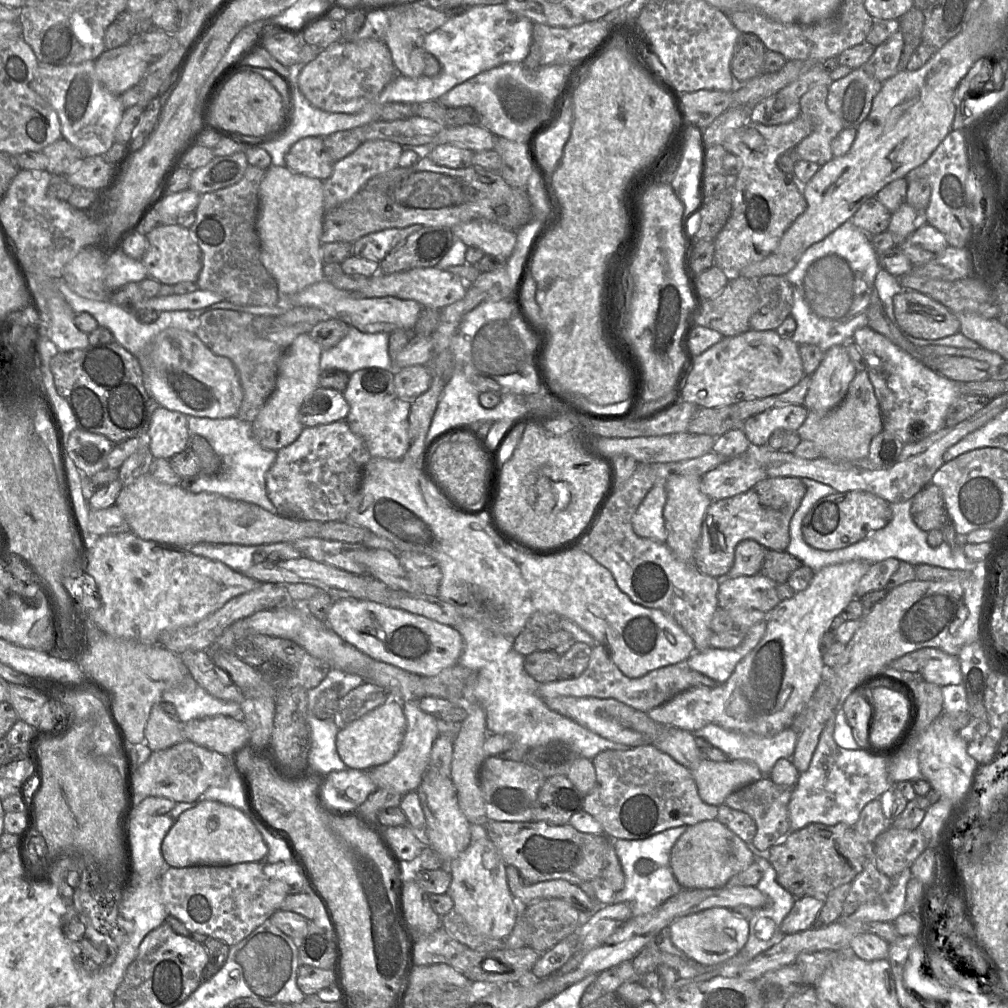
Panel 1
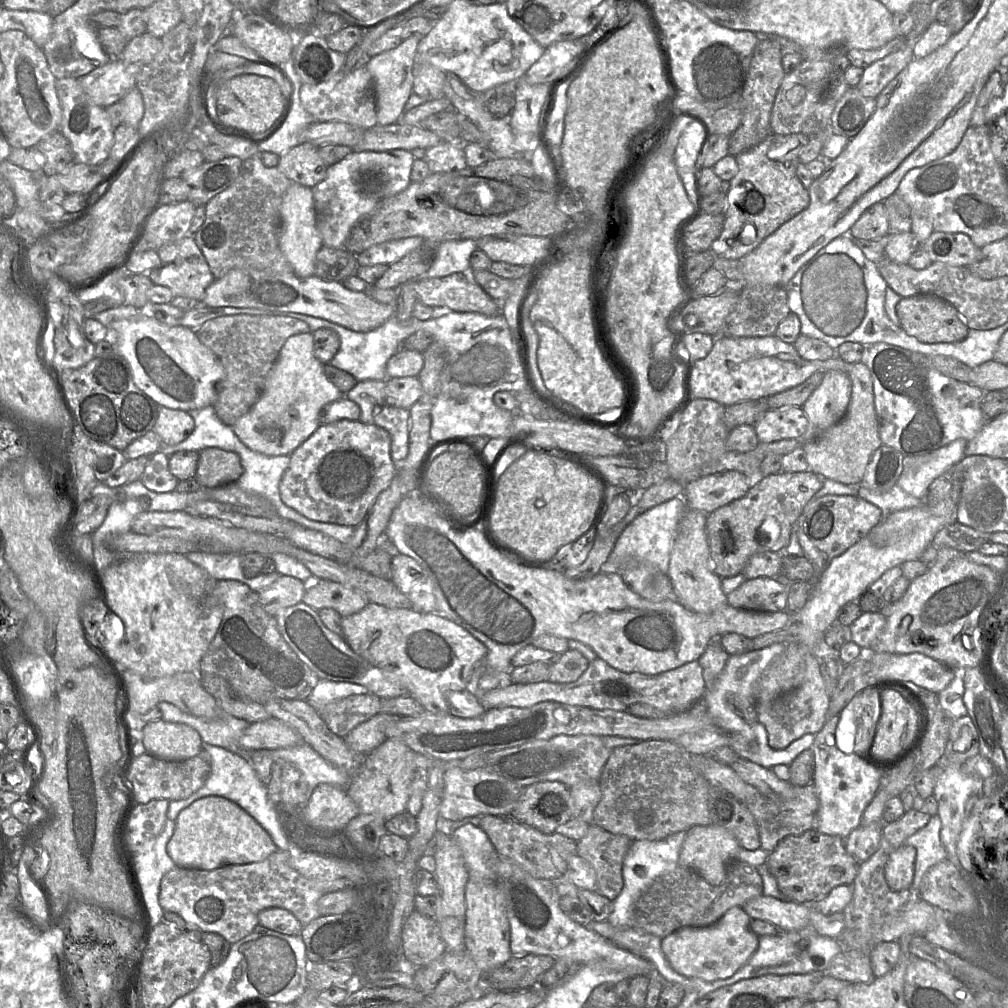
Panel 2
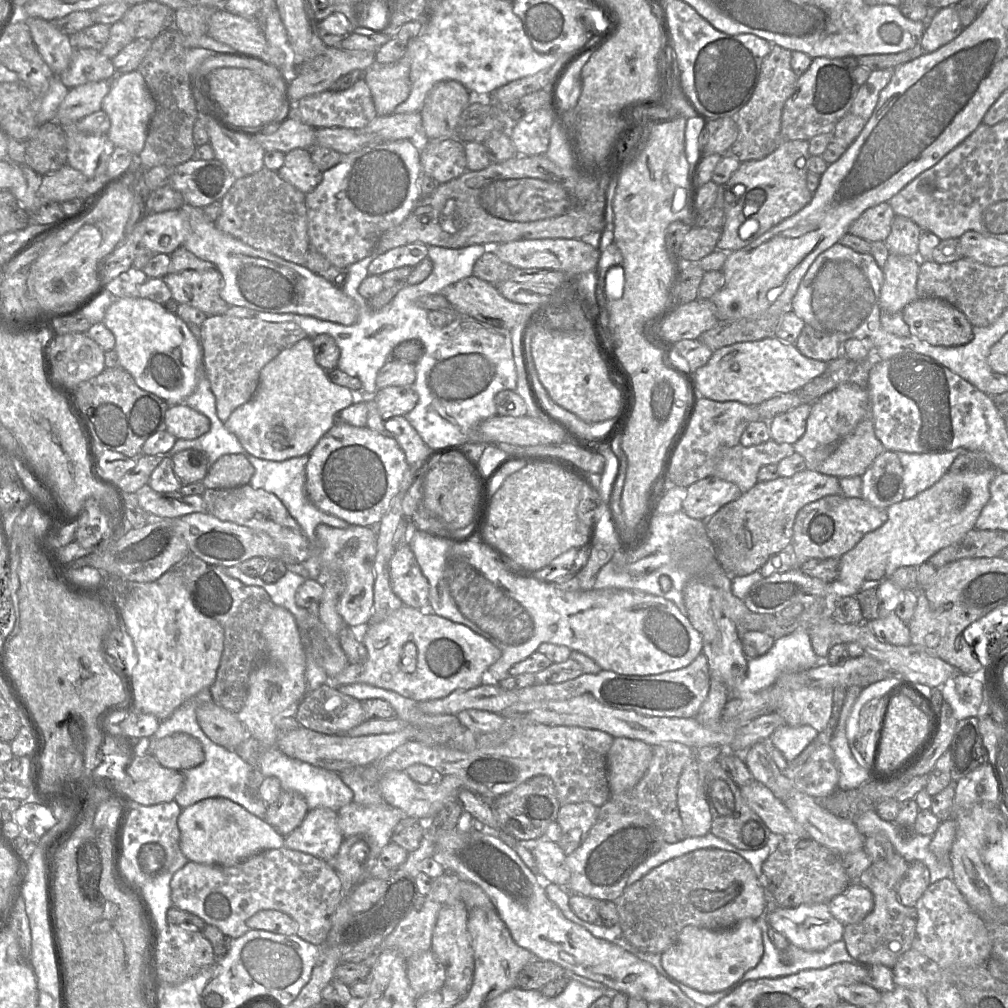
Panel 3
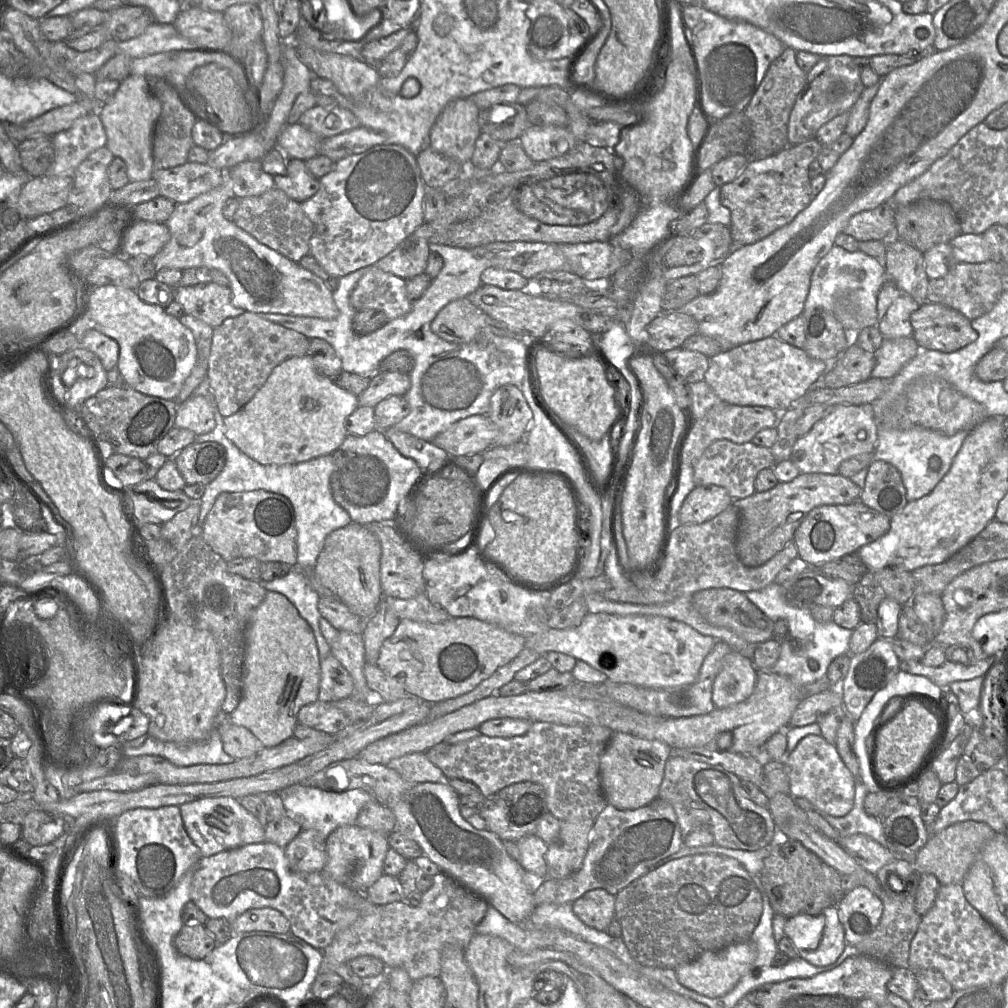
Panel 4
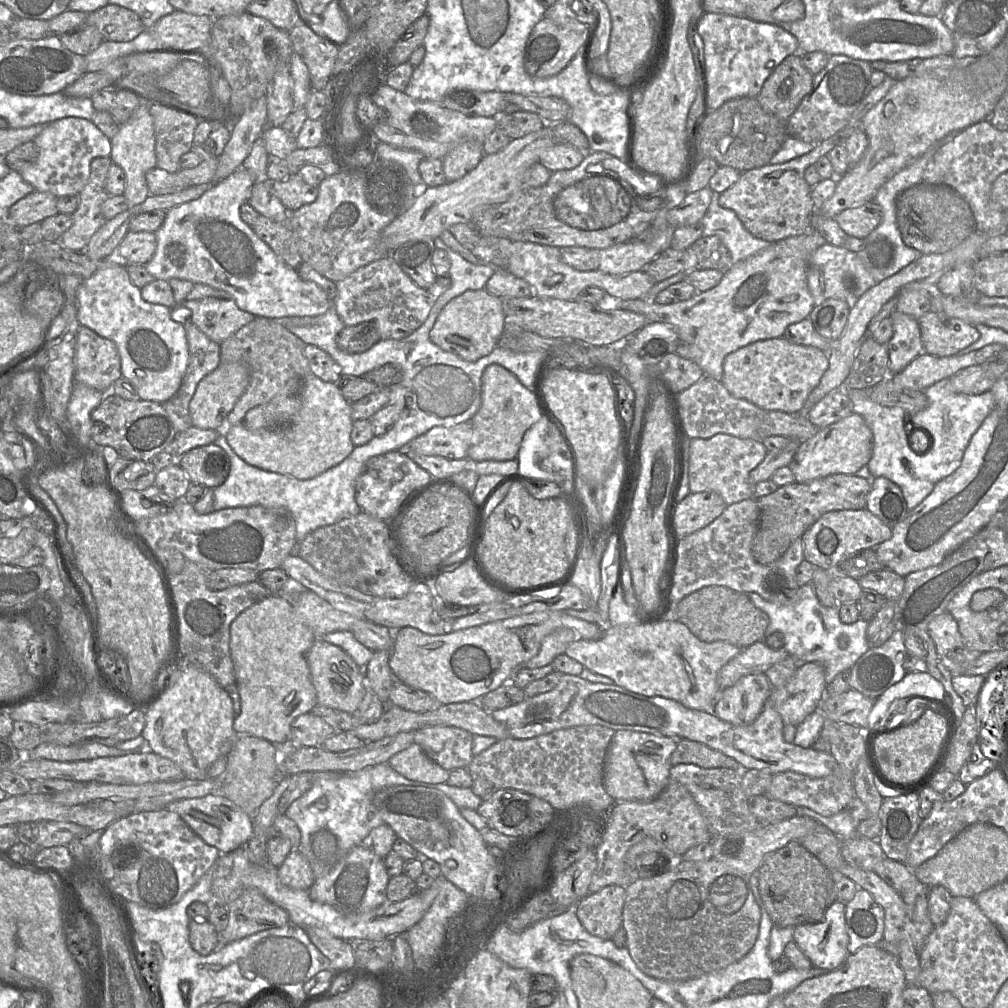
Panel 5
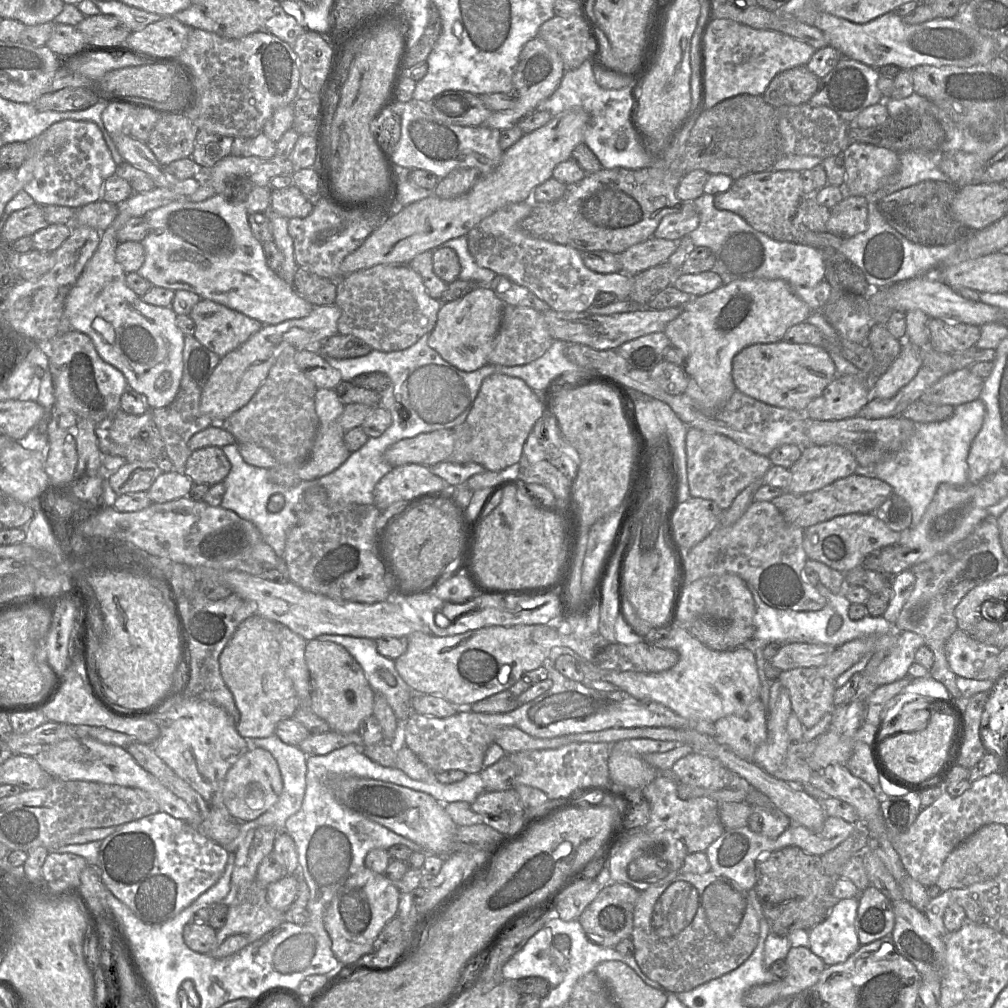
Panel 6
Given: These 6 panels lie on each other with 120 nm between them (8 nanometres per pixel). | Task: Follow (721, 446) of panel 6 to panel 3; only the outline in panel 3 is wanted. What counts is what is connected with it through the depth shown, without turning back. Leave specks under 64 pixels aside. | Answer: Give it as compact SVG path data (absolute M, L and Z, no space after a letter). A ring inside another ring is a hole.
M773 440L752 447L721 447L715 457L713 476L736 484L746 493L759 482L758 473L763 466L778 464L794 452L794 445Z

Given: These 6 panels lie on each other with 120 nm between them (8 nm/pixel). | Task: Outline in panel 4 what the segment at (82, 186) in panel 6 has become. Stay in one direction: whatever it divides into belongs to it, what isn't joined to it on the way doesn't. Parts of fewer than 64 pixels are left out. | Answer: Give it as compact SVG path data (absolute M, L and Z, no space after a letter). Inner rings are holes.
M96 113L76 119L66 130L52 136L55 161L46 175L74 177L76 168L92 152L106 146L104 125Z

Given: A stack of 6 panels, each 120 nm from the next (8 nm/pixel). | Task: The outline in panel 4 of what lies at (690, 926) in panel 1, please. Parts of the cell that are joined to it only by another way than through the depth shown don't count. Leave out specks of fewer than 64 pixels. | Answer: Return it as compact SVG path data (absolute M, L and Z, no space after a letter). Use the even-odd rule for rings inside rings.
M749 940L720 951L707 951L675 970L678 982L701 995L714 998L729 992L747 973L757 956L755 944Z

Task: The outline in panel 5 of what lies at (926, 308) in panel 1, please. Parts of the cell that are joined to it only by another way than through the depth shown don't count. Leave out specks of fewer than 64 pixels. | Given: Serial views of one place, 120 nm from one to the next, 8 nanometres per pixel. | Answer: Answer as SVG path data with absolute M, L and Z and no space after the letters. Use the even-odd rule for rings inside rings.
M935 310L928 311L918 321L924 351L931 355L955 355L980 338L974 325Z

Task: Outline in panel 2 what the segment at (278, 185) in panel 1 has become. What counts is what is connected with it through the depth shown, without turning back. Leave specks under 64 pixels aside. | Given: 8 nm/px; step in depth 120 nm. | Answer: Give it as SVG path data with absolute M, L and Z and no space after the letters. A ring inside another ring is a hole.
M292 182L285 192L280 206L279 247L291 265L293 272L301 278L315 275L315 258L323 246L316 226L316 212L312 188Z

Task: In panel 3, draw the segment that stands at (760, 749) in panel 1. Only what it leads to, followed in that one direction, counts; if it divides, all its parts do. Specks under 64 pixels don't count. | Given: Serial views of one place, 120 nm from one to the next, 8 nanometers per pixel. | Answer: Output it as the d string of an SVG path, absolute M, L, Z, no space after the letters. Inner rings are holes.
M810 725L782 726L775 730L769 741L781 751L787 762L794 760L817 737L818 731Z

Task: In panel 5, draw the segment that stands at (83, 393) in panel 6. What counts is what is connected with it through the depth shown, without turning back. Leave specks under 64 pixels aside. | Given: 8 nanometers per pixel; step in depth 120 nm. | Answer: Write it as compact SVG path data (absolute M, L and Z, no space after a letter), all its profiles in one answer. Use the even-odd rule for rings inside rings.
M80 325L74 355L75 383L110 392L112 384L121 376L121 361L115 343Z

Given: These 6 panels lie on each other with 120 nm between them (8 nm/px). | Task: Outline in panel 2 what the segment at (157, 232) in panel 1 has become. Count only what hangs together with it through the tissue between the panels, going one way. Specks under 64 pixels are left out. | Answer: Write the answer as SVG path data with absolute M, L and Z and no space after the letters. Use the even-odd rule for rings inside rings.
M205 259L162 264L147 275L154 284L169 287L174 297L187 297L199 302L202 302L206 289L215 280Z

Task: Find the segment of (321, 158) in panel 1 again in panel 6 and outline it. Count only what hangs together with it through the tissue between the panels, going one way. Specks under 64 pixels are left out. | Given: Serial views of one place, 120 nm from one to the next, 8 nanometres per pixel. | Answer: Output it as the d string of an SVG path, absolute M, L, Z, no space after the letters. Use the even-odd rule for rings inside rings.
M295 185L284 189L272 189L271 210L286 219L305 218L311 214L314 203Z

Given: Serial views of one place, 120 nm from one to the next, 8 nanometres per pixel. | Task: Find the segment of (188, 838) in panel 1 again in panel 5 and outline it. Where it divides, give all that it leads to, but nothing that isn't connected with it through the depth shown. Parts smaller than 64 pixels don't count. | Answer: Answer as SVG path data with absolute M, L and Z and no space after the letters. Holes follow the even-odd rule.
M221 793L177 800L170 803L166 809L177 813L203 841L221 853L229 853L244 846L253 836L251 817Z

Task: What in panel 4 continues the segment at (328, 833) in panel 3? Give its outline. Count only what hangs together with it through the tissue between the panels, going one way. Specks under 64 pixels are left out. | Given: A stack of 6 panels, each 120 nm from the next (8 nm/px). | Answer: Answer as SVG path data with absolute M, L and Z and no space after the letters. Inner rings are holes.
M315 829L302 830L285 848L290 867L298 872L322 871L326 861L326 838Z

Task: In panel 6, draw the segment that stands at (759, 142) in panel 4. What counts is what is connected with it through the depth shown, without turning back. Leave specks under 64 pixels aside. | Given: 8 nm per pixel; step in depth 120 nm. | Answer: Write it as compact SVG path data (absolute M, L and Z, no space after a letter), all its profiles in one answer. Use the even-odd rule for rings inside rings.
M796 66L778 73L762 96L774 108L805 104L817 92L819 81L806 66Z

